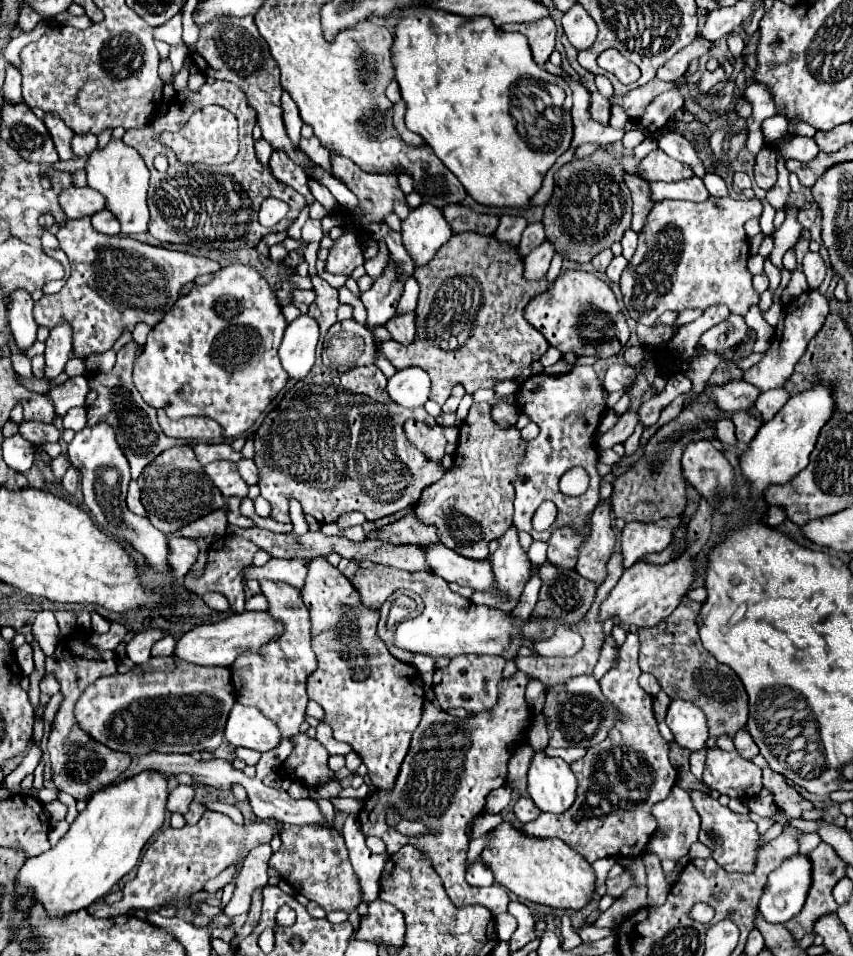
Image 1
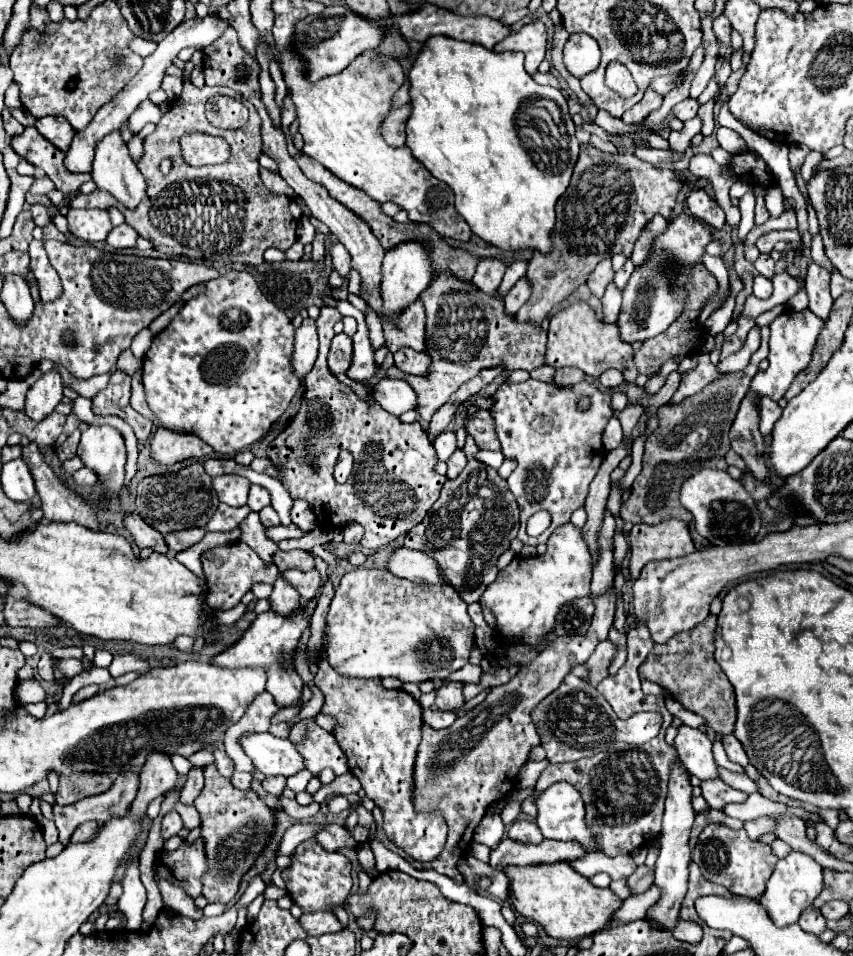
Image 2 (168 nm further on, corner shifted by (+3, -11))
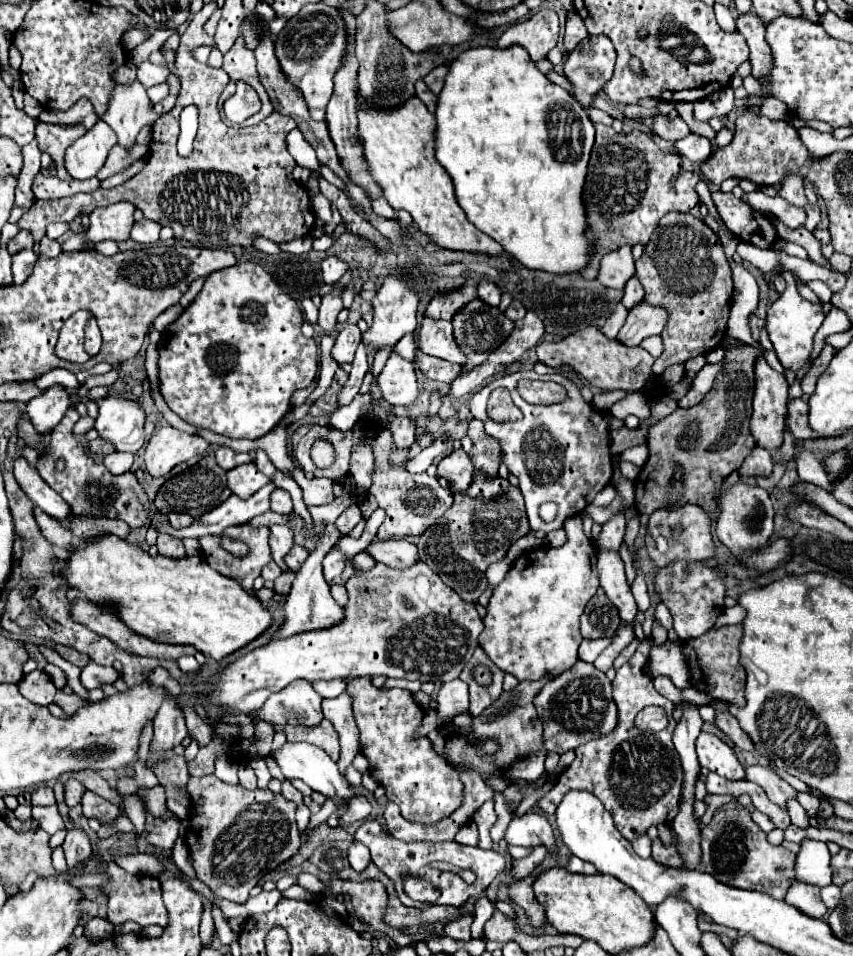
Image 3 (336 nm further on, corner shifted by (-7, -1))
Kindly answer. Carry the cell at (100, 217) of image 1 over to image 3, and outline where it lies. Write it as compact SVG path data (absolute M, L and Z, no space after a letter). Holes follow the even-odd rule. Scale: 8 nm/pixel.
M140 220L140 222L134 222L134 226L130 230L130 238L136 242L142 242L142 244L152 244L152 242L158 242L160 228L162 226L158 222Z

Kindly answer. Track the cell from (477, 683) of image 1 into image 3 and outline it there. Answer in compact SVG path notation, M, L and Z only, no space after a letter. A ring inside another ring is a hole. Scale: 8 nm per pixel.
M460 678L442 684L438 692L438 712L442 718L454 716L468 708L468 684Z

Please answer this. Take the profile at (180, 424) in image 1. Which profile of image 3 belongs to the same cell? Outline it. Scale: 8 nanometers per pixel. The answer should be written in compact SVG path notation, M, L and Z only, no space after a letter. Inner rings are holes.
M164 426L158 428L150 438L144 452L144 464L152 476L162 476L170 472L170 468L174 468L176 464L204 454L208 446L210 442L206 442L202 436Z

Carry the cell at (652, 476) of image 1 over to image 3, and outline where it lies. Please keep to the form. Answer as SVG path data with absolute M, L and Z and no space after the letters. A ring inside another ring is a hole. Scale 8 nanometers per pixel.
M740 346L724 356L724 370L716 376L712 390L692 408L678 408L648 430L650 458L636 478L636 510L652 514L658 508L674 510L684 504L698 504L708 514L716 512L714 494L718 480L722 482L734 468L740 468L744 458L756 446L750 434L752 394L754 394L754 364L760 350Z

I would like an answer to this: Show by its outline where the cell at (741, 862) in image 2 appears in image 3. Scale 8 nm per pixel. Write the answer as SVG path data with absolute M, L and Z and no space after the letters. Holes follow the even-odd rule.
M746 808L720 810L708 826L702 826L702 866L722 884L758 890L780 900L794 880L794 852L770 844Z

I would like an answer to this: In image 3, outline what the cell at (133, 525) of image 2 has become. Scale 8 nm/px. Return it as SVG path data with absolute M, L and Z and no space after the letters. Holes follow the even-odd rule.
M158 532L158 552L170 558L182 558L184 552L184 544L180 538L174 538L166 532Z

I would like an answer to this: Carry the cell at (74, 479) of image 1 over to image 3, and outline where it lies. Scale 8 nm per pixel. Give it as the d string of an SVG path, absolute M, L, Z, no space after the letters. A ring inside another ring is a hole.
M112 452L108 456L104 456L102 464L112 472L112 474L122 474L128 472L132 468L132 454L122 454L122 452Z

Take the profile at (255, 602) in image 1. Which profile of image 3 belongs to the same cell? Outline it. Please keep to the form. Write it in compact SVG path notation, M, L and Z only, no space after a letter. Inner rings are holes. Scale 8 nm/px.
M280 574L280 576L274 580L274 592L280 594L280 596L286 596L286 594L290 592L292 580L294 580L292 574Z

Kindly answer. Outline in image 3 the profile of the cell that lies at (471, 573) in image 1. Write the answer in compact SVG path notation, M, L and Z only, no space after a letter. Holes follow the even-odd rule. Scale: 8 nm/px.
M376 540L366 548L376 562L384 562L390 568L410 568L418 562L418 548L408 540Z

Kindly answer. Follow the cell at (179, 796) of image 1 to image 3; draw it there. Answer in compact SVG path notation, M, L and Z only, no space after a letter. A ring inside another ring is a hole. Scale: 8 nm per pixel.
M172 816L168 818L164 824L156 826L150 834L148 834L148 842L162 848L162 850L170 850L174 840L178 838L178 828L180 828L180 818Z

